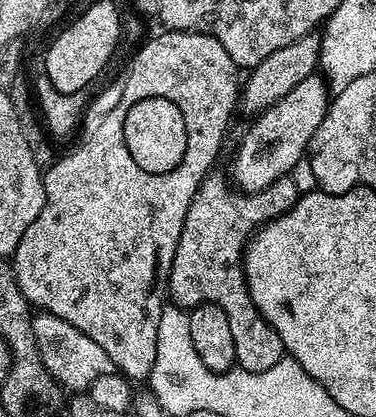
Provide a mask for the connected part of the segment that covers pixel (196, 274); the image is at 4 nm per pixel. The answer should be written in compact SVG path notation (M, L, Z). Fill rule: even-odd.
M211 172L203 178L185 214L184 228L167 282L169 301L183 308L193 308L201 302L214 302L224 308L232 328L232 340L236 340L237 369L257 374L268 372L268 368L284 356L280 336L256 308L248 292L241 256L250 233L271 218L286 214L299 197L300 192L292 178L281 179L278 186L255 195L246 195L234 191L227 177L225 180L217 172Z

